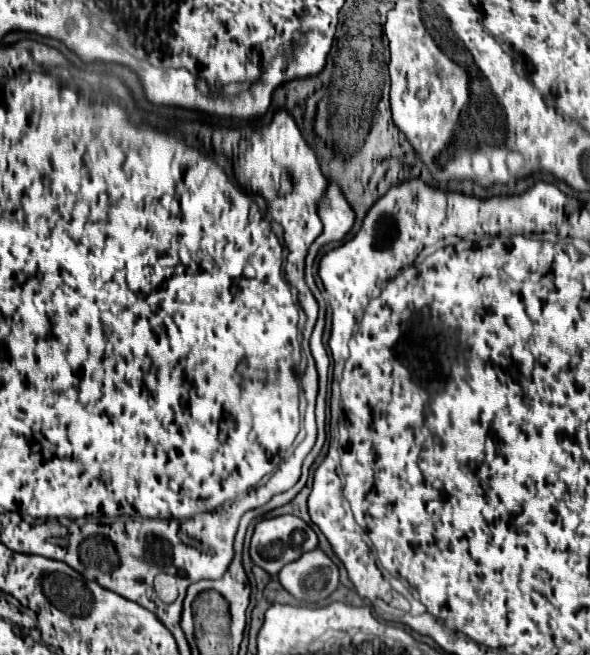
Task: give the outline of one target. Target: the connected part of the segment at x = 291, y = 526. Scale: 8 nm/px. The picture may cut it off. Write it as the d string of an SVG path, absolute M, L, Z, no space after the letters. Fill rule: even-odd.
M281 515L257 523L251 539L251 559L255 565L263 567L269 575L277 575L283 569L283 565L299 559L305 551L313 551L317 545L319 545L317 533L309 523L295 515Z

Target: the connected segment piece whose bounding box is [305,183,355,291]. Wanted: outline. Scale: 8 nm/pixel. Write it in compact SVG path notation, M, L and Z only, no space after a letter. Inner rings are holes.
M329 183L327 195L319 205L319 215L321 215L321 221L323 221L323 233L315 239L315 243L311 245L309 255L307 255L307 275L305 275L305 279L307 279L307 285L309 285L311 291L317 289L317 283L315 283L315 277L313 277L313 261L319 253L319 249L325 243L341 241L355 225L355 211L349 205L347 197L343 195L343 191L337 183Z

